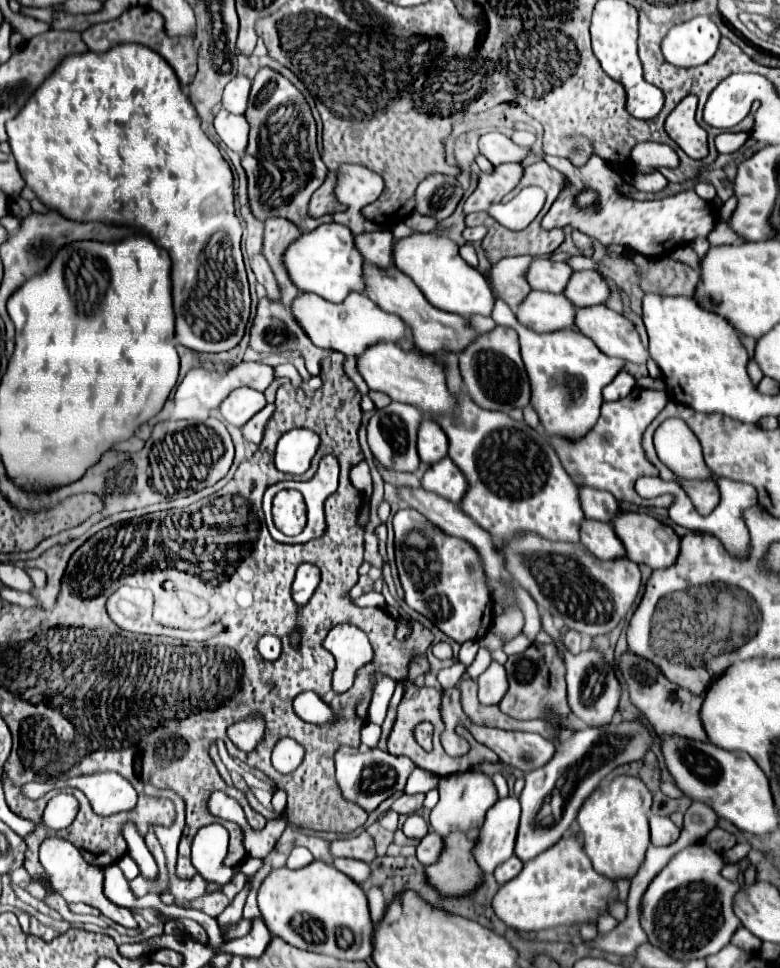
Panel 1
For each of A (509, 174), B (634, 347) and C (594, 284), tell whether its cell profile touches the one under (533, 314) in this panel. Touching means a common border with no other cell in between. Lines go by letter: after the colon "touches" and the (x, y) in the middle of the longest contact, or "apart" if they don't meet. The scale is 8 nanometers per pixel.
A: apart
B: touches (576, 317)
C: touches (570, 301)

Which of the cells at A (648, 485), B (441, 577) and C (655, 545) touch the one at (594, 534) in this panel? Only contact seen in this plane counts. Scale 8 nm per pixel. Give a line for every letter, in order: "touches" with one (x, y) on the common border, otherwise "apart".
A: apart
B: apart
C: touches (620, 540)

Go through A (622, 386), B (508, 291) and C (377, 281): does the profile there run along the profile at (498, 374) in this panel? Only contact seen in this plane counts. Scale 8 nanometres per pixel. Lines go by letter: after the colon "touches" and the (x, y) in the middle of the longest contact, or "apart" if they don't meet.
A: apart
B: apart
C: touches (470, 345)

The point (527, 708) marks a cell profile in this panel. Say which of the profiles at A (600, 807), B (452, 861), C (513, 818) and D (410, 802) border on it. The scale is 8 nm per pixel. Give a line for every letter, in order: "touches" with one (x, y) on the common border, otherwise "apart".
A: apart
B: apart
C: apart
D: apart

